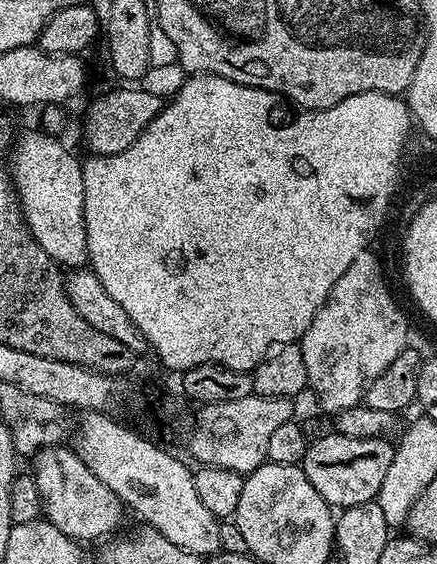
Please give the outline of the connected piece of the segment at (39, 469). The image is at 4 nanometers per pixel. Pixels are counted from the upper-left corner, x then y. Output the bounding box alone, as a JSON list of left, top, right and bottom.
[32,444,124,544]

